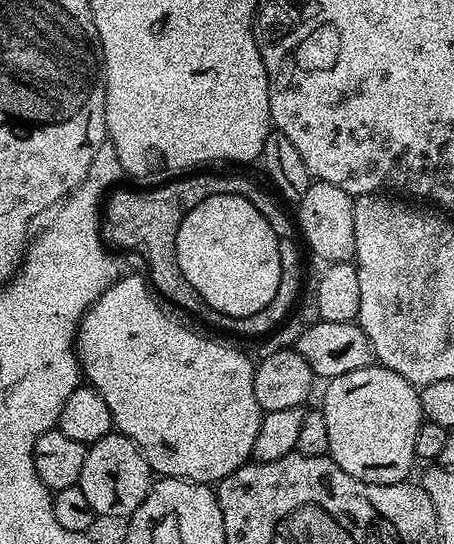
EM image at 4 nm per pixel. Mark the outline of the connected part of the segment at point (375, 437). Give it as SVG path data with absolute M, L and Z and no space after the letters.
M371 365L344 373L325 384L326 392L322 395L320 410L324 421L328 421L329 458L334 460L344 473L356 477L365 483L400 483L407 478L410 466L416 463L416 433L424 421L419 388L404 381L400 373L381 365Z

